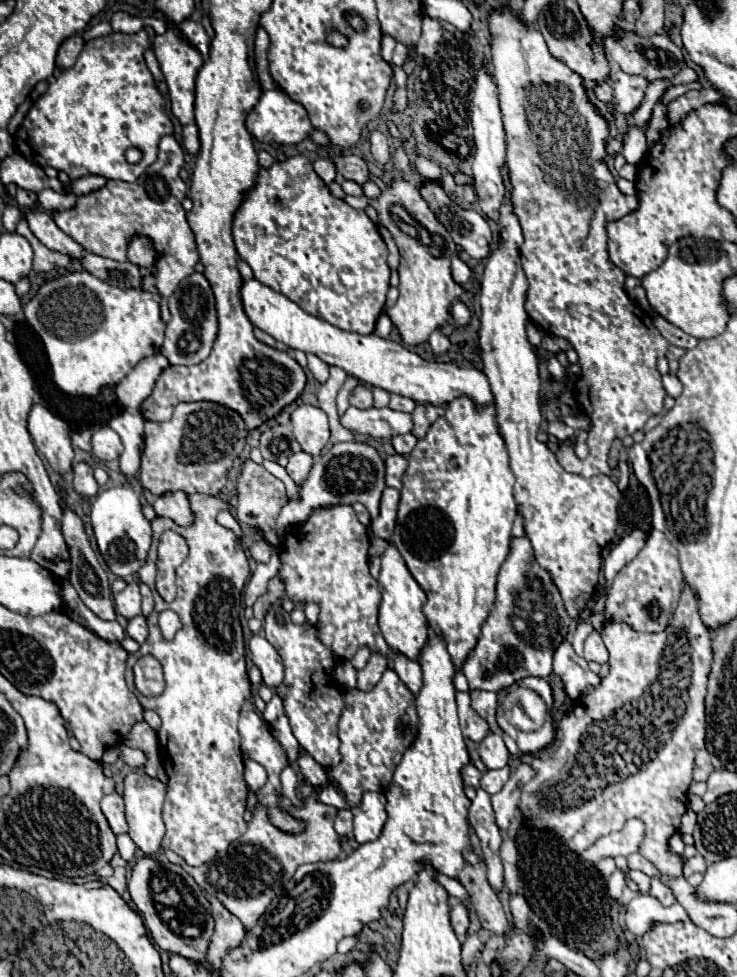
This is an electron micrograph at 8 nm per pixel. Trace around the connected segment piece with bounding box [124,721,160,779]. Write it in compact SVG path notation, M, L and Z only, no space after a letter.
M140 721L132 727L128 739L124 741L128 747L136 747L136 749L142 749L146 755L148 755L148 761L144 765L144 771L148 777L156 779L156 767L160 765L160 759L158 759L158 743L156 743L156 735L154 731L150 729L150 725L146 721Z

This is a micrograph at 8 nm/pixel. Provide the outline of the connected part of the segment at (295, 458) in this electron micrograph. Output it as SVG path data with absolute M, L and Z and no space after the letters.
M294 453L292 457L290 457L290 461L288 461L288 465L286 465L286 471L288 471L288 475L294 479L294 483L298 485L298 487L302 487L302 483L308 479L308 473L310 473L310 469L312 469L312 463L314 463L314 459L312 459L312 455L308 455L308 453Z

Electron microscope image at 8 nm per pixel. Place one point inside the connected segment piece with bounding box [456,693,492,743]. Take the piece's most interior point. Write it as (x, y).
(474, 728)

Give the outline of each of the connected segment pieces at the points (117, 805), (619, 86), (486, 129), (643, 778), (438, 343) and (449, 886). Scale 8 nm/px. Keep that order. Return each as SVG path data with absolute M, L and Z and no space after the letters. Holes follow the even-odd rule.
M110 793L110 795L102 797L100 805L102 805L102 811L104 811L104 815L106 815L112 831L116 835L126 833L128 825L126 825L126 819L124 819L124 799L122 799L122 795Z
M612 67L612 71L610 71L610 79L614 83L614 99L616 99L614 109L616 109L616 113L620 113L622 117L634 113L636 107L640 105L640 101L644 99L644 91L648 87L648 81L644 77L628 75L616 67Z
M480 65L478 75L476 75L476 89L474 89L474 99L472 99L472 125L474 125L474 141L476 141L476 155L472 163L472 173L474 173L474 189L478 195L480 209L486 217L492 221L498 219L500 215L500 205L504 199L504 183L500 169L506 163L506 133L502 129L502 113L500 113L500 103L498 103L498 93L496 93L496 83L494 77L490 75L488 65Z
M684 585L678 607L676 607L674 617L672 617L672 623L668 625L666 631L662 631L662 633L636 633L630 625L610 621L602 629L602 639L604 639L606 649L610 651L610 675L606 675L602 679L600 687L596 687L590 695L586 695L580 703L576 703L572 713L568 713L566 717L560 719L560 723L558 723L558 729L562 731L560 747L556 749L556 753L550 759L540 759L538 763L534 763L534 767L538 769L538 775L528 783L526 789L522 789L524 791L522 799L520 799L522 801L522 815L526 819L530 819L530 827L534 827L534 829L552 829L562 841L568 843L568 847L572 851L576 851L577 855L582 853L584 849L588 849L588 845L594 845L600 837L604 837L608 833L614 833L614 831L620 831L630 817L640 817L646 823L646 837L644 837L644 843L640 847L640 853L648 861L652 861L662 873L666 873L670 877L678 877L678 875L682 875L684 857L670 853L668 839L678 831L680 817L684 815L684 811L688 807L688 787L692 783L696 751L706 747L704 693L706 693L706 687L708 687L708 673L712 669L712 631L700 621L700 613L698 613L698 605L696 605L696 593L692 593L692 589L688 589L688 585ZM622 707L628 707L626 709L626 719L624 719L624 713L620 715Z
M434 331L432 335L430 335L430 341L428 341L428 345L430 345L430 353L432 355L442 355L442 353L446 353L448 351L448 347L450 347L450 343L448 343L448 337L444 337L440 331Z
M436 875L436 881L452 895L452 897L458 897L458 899L462 899L462 901L466 901L468 899L468 893L466 893L466 889L458 883L458 881L454 881L454 879L450 879L450 877L446 877L446 875Z

